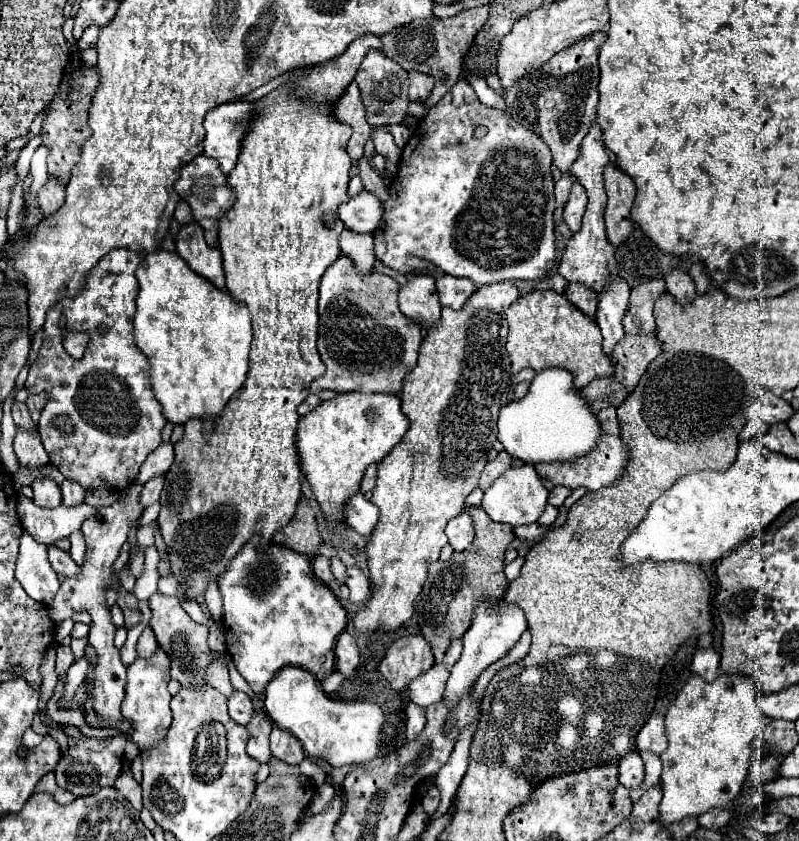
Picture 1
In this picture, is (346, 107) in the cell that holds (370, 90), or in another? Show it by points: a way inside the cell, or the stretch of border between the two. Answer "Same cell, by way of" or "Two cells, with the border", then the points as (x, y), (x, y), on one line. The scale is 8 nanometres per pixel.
Two cells, with the border (355, 80), (355, 83), (357, 83), (359, 89), (361, 90), (361, 101), (364, 103), (366, 109), (367, 121), (369, 122), (369, 125), (372, 128)

